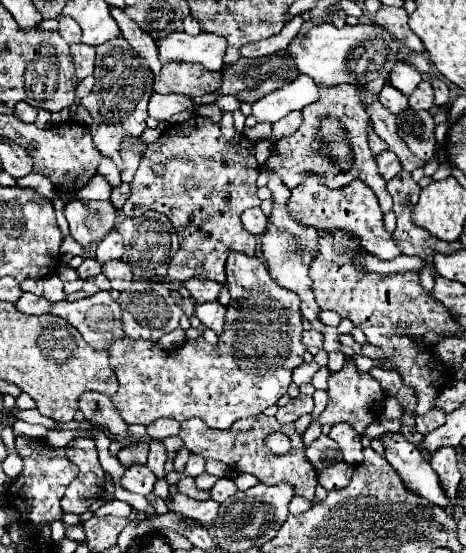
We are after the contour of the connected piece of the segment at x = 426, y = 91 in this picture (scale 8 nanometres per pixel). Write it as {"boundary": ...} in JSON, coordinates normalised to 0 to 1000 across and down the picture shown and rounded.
{"boundary":[[[916,141],[878,174],[878,192],[886,199],[925,199],[929,195],[929,159],[925,159],[925,152],[921,152]]]}

